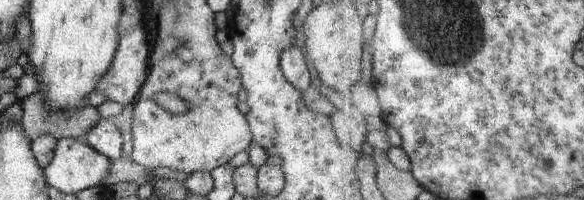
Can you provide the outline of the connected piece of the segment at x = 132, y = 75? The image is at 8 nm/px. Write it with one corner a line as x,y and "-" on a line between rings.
142,23
131,34
120,36
113,62
96,85
107,101
122,107
135,102
135,94
145,82
151,62
145,37

